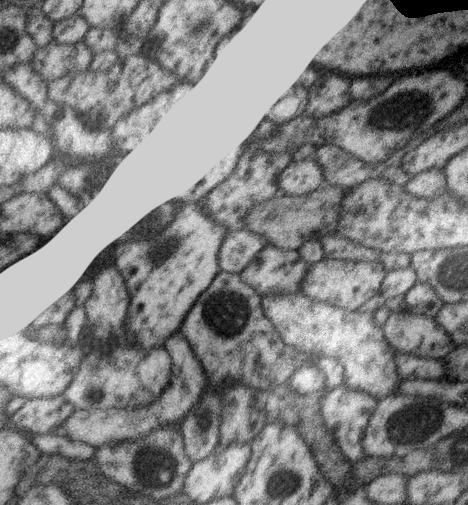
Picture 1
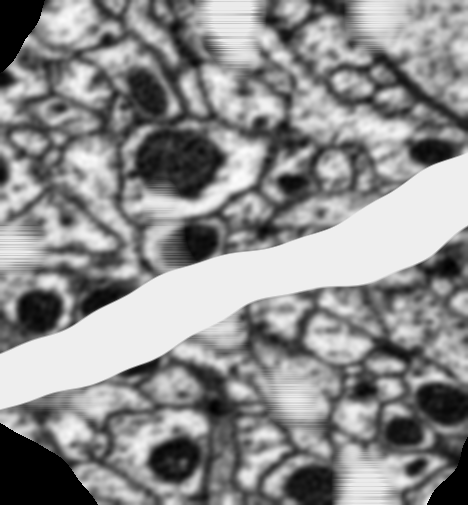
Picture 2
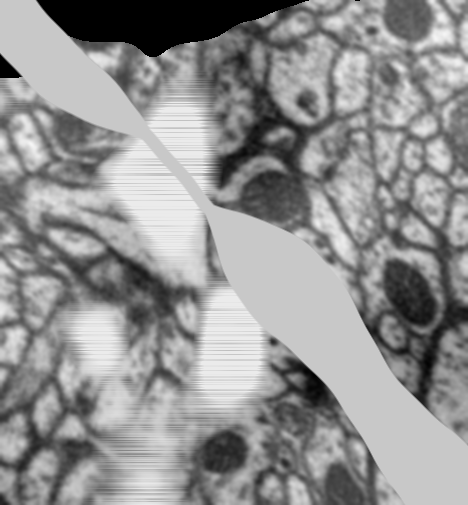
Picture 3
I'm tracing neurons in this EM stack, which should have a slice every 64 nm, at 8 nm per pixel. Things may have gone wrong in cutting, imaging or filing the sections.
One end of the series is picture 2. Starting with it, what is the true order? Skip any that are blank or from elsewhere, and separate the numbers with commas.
2, 1, 3

